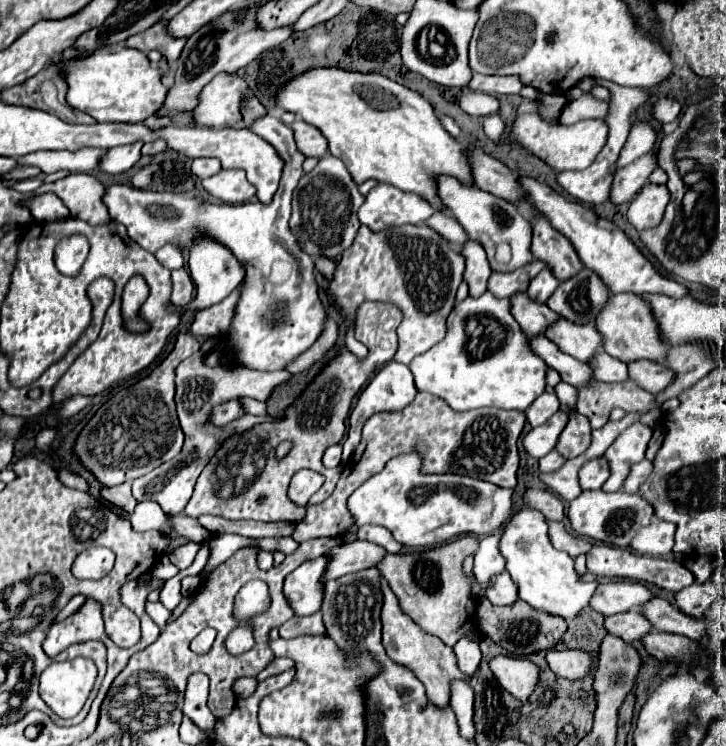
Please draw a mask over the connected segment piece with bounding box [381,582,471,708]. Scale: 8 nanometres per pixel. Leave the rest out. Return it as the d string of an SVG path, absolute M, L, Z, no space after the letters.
M381 582L381 590L383 590L383 610L381 610L381 622L383 622L383 648L387 652L387 656L397 662L403 664L405 668L413 670L413 674L425 684L427 688L427 698L431 700L431 704L439 706L439 708L447 708L449 706L449 696L451 696L451 682L453 680L471 680L471 676L463 674L457 668L457 658L453 648L445 646L437 636L427 634L425 630L421 630L401 608L397 602L397 596L391 592L391 588L387 586L387 582Z

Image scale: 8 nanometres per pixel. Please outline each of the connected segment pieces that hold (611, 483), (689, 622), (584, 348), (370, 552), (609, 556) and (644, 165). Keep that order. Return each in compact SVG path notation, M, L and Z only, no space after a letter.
M635 422L625 432L621 432L617 436L617 440L607 448L605 458L609 462L611 476L603 484L605 492L621 490L621 486L629 474L629 466L637 464L645 458L649 438L651 438L651 430L647 426L643 426L641 422Z
M653 598L647 606L643 606L643 614L647 614L647 620L651 620L657 632L681 634L691 640L701 640L707 636L705 618L691 618L663 598Z
M559 318L559 322L551 326L551 334L547 334L547 338L555 342L559 350L581 362L591 362L591 358L603 348L603 338L595 326L579 326L565 318Z
M355 540L355 542L345 542L341 546L335 546L335 550L327 554L331 554L331 566L327 566L325 582L331 578L345 576L349 572L359 572L363 568L377 566L387 554L387 550L373 542Z
M593 544L593 548L587 552L587 570L597 576L607 576L607 578L631 578L639 582L649 582L659 588L679 592L685 586L691 586L695 582L695 576L677 560L663 560L663 558L653 558L653 556L637 556L635 552L629 550L619 550L617 546L607 546L607 544Z
M649 152L649 154L643 154L641 158L637 158L635 162L631 162L629 166L621 168L617 174L615 174L615 182L613 182L613 190L611 190L611 202L613 204L623 204L623 202L629 202L637 190L649 182L649 176L651 172L659 168L657 164L657 154L655 152Z

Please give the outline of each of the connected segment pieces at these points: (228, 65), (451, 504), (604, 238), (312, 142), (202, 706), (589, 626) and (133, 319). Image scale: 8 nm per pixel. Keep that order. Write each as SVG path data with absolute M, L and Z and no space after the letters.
M225 12L215 22L209 22L207 26L197 30L197 34L187 38L187 44L177 62L175 84L167 92L167 98L165 98L163 106L159 108L159 112L155 114L155 118L169 116L171 112L179 114L179 112L195 110L199 104L199 94L201 94L203 86L209 84L217 74L221 74L221 72L235 74L237 70L245 68L253 58L257 58L263 50L269 50L269 48L281 44L287 36L291 36L289 26L283 30L263 32L255 26L255 22L249 22L243 18L237 22L237 18L239 18L237 12Z
M417 454L395 456L393 460L387 462L383 472L361 484L349 498L349 510L357 520L355 528L363 524L379 524L385 526L393 534L393 538L405 546L437 548L459 536L493 534L495 530L503 528L509 522L511 506L513 506L511 488L501 488L485 480L473 480L469 476L457 476L457 474L421 474L419 466L421 466L421 458Z
M521 178L519 182L523 182L523 186L527 186L527 190L531 190L531 198L535 198L535 202L539 202L539 210L543 210L543 214L547 214L547 220L551 222L551 226L571 240L571 244L577 250L585 268L593 270L613 294L623 294L623 292L637 294L637 296L665 294L671 298L689 296L689 290L683 284L663 278L613 222L597 216L591 208L581 206L579 202L567 200L565 196L557 194L549 186L535 182L533 178Z
M295 120L291 124L293 132L295 132L295 142L299 146L299 150L305 154L305 156L317 156L317 158L323 158L325 152L327 152L327 140L325 136L311 124L303 122L303 120Z
M193 674L187 684L183 712L201 730L213 730L215 726L215 716L207 708L207 694L209 694L209 678L205 674Z
M587 608L575 622L569 622L563 640L569 642L569 648L585 648L591 652L599 652L601 640L607 636L603 620L603 614Z
M135 274L125 284L125 290L123 290L123 316L129 330L135 330L135 332L145 330L147 324L137 316L137 312L147 296L149 296L149 286L145 284L145 278L141 274Z

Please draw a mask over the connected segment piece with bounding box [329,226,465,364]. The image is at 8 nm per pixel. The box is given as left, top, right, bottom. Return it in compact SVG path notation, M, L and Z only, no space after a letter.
M361 226L353 244L343 252L341 262L335 266L333 280L329 282L329 292L333 296L335 306L351 322L357 316L359 304L363 304L365 300L385 300L401 306L403 320L397 328L399 350L393 360L409 364L415 356L427 352L431 346L435 346L439 340L445 338L445 320L455 304L455 292L463 280L463 270L465 270L465 258L459 252L451 250L447 240L429 226L393 226L379 234L367 230L367 226Z

